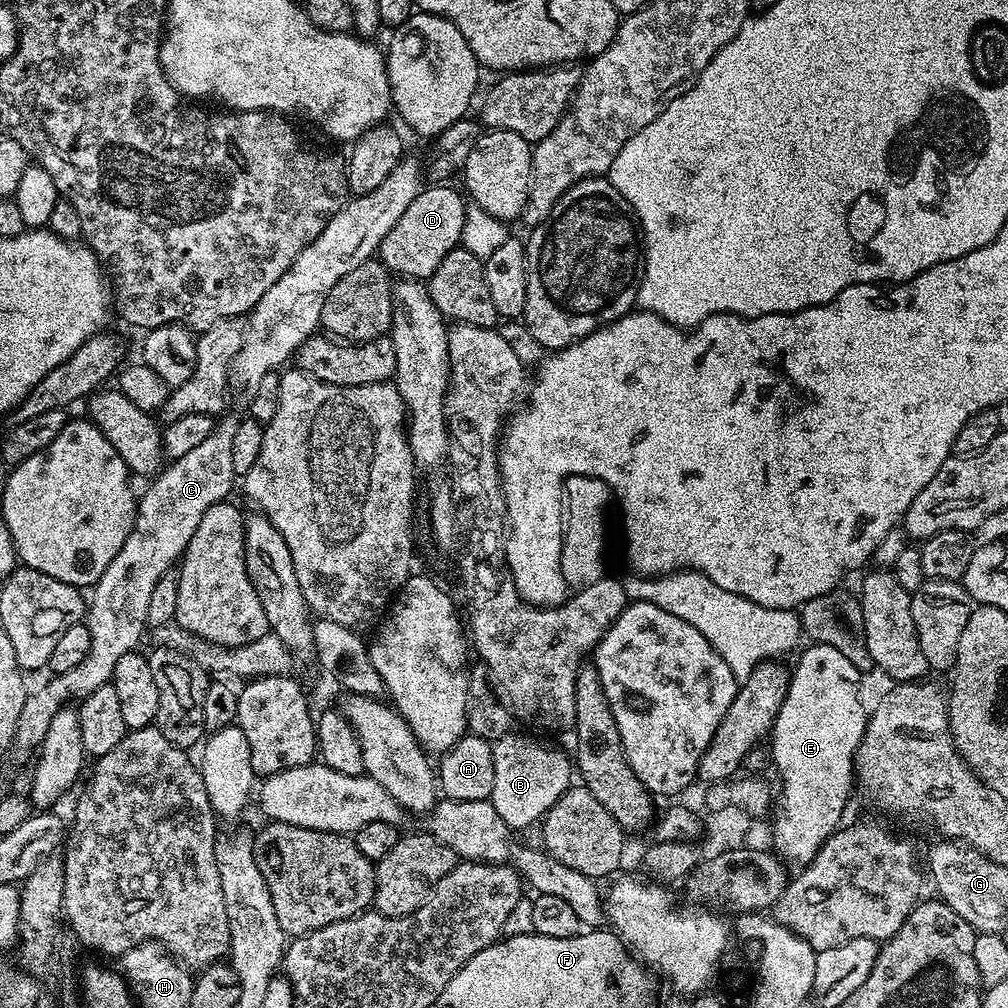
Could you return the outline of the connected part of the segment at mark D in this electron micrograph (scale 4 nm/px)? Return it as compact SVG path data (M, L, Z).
M452 186L421 187L414 202L406 206L406 214L402 214L398 222L394 222L394 230L390 230L386 238L382 238L378 259L389 273L400 278L427 281L434 270L438 270L438 262L442 262L442 258L446 258L450 250L461 247L469 207L459 191L456 193L448 187Z

